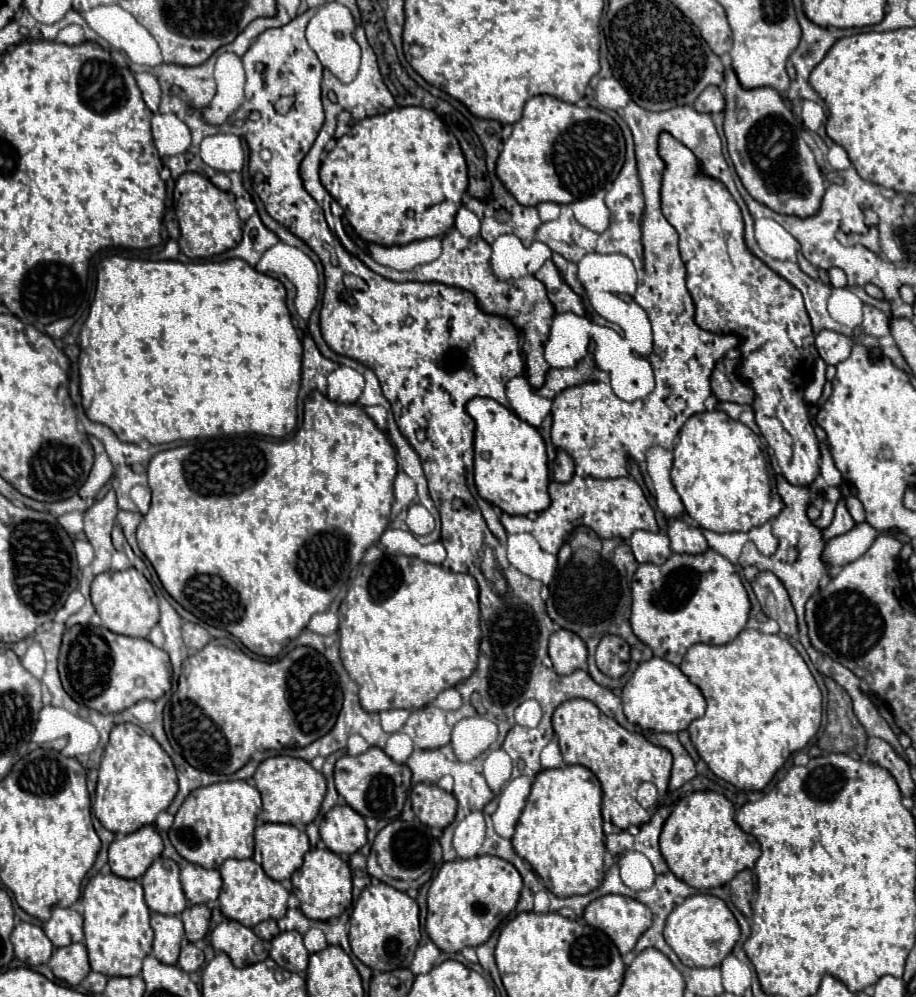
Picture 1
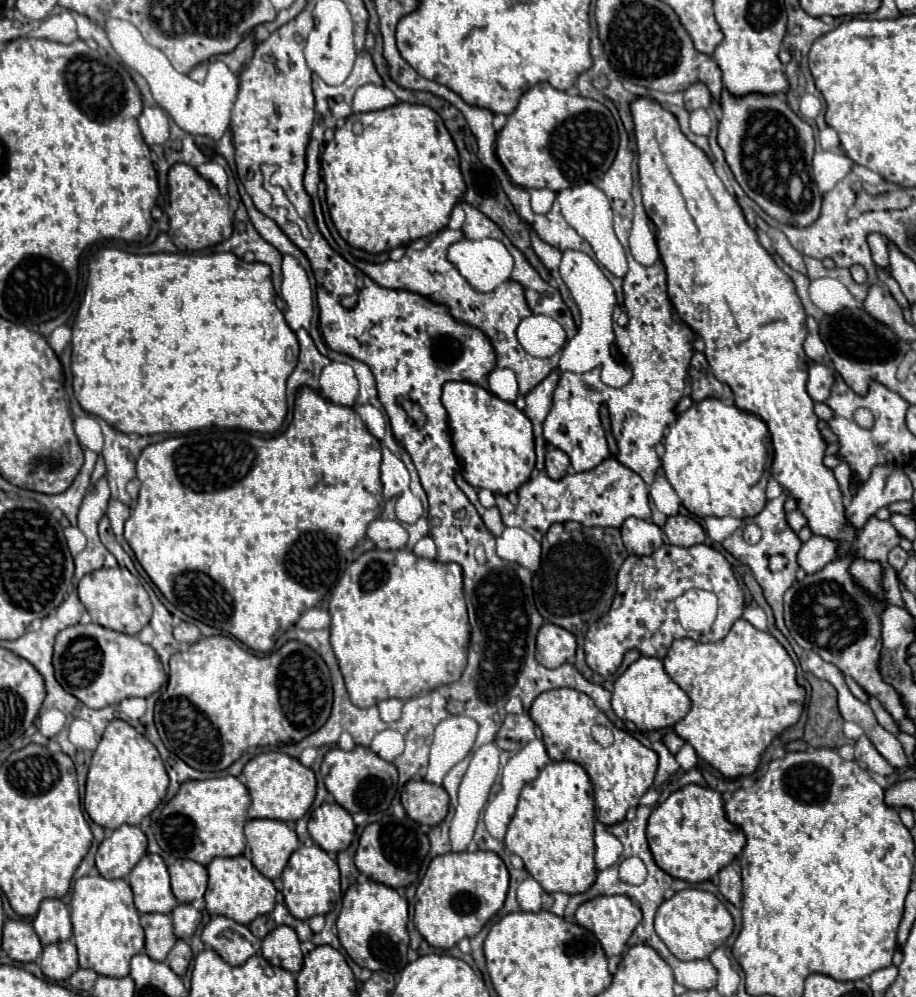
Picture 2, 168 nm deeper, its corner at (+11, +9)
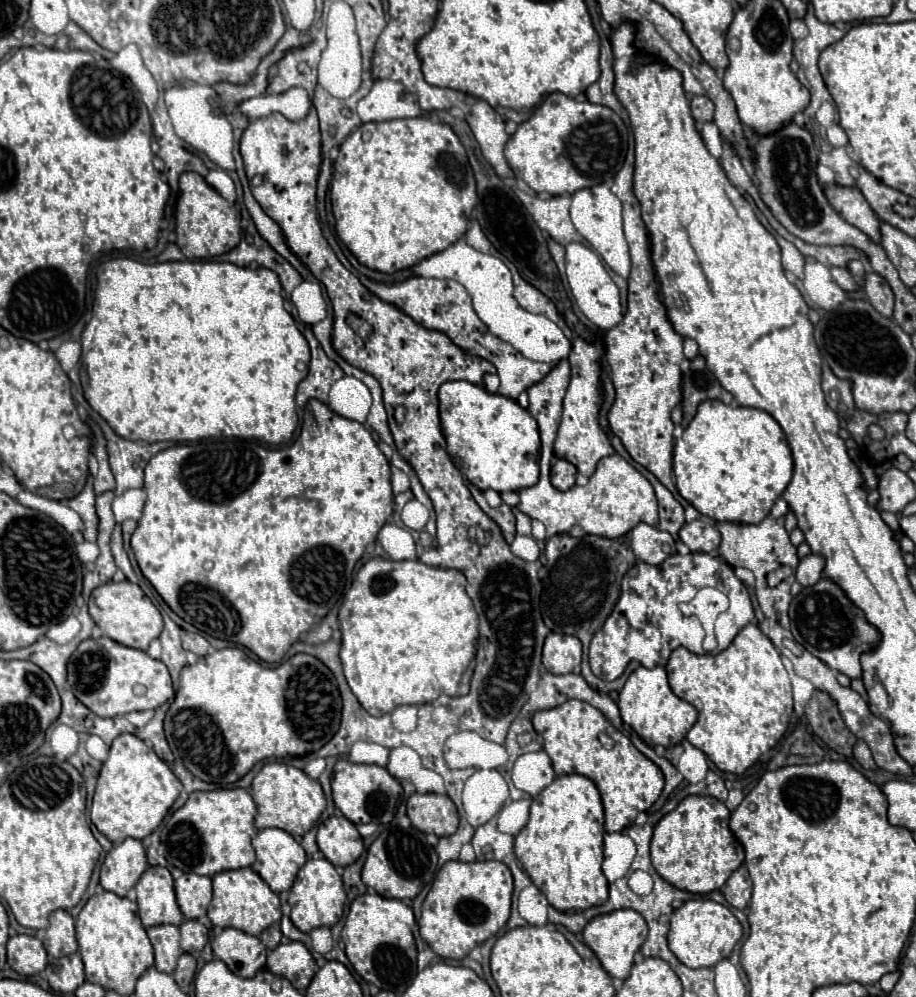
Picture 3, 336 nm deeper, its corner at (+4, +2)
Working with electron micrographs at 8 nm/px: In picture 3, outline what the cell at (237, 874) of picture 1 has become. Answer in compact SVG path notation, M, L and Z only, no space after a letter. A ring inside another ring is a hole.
M238 868L238 870L224 870L212 876L214 882L214 898L208 908L208 918L218 928L238 928L246 934L260 936L262 930L268 926L280 922L280 898L276 892L270 890L270 886L250 868Z

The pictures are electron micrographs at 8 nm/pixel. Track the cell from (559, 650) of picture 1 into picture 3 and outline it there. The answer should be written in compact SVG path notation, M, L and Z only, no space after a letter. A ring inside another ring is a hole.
M550 632L544 642L542 664L552 674L570 674L580 672L582 644L578 638L568 634Z

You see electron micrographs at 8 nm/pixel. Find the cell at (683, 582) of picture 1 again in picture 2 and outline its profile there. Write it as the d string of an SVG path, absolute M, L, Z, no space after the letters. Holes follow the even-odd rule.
M661 545L649 557L629 555L617 573L617 593L609 613L593 623L585 635L585 661L595 673L611 675L619 669L623 655L631 649L637 649L643 657L663 659L671 647L671 641L679 637L709 643L721 641L729 633L729 627L743 615L743 607L743 589L733 575L731 563L709 545L693 545L687 549L677 545ZM685 577L689 577L689 583L685 583L687 587L705 587L719 597L719 615L707 635L683 629L675 615L673 599L683 595L687 589L683 587Z

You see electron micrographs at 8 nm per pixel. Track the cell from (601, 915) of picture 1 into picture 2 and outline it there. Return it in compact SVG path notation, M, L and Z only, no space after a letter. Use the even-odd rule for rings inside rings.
M625 895L599 897L583 903L575 913L577 925L591 931L607 957L621 955L633 929L641 921L641 909Z

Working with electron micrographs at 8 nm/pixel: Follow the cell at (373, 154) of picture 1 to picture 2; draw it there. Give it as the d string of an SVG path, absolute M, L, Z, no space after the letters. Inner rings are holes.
M397 103L381 111L353 113L345 119L343 127L335 129L335 139L325 145L321 169L333 225L351 247L367 253L385 253L443 231L453 207L465 195L455 143L443 119L439 127L439 115L425 105Z

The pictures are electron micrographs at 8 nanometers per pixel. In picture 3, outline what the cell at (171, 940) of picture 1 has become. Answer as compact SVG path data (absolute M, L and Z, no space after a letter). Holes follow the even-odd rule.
M162 924L162 926L150 926L146 928L148 938L154 946L154 958L156 958L156 968L160 972L172 974L176 968L176 962L182 954L180 948L180 930L178 926Z

